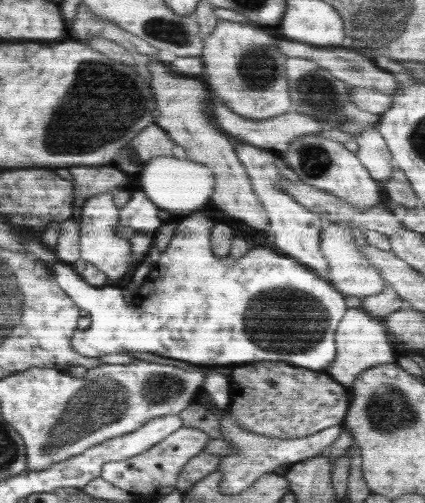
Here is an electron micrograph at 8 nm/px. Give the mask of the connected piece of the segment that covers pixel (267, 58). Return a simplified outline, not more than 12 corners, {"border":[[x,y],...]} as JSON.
{"border":[[219,20],[208,89],[234,113],[293,107],[284,53],[264,26]]}

